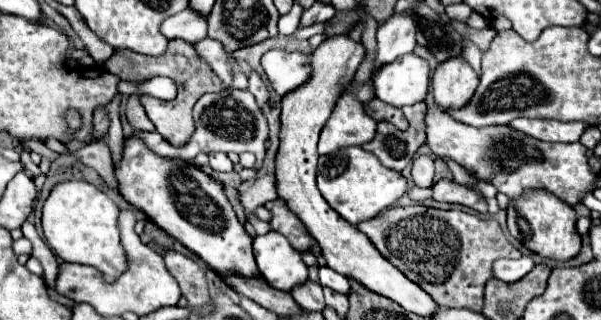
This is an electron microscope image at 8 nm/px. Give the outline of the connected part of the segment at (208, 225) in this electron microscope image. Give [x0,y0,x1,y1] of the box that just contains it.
[115,141,261,277]

